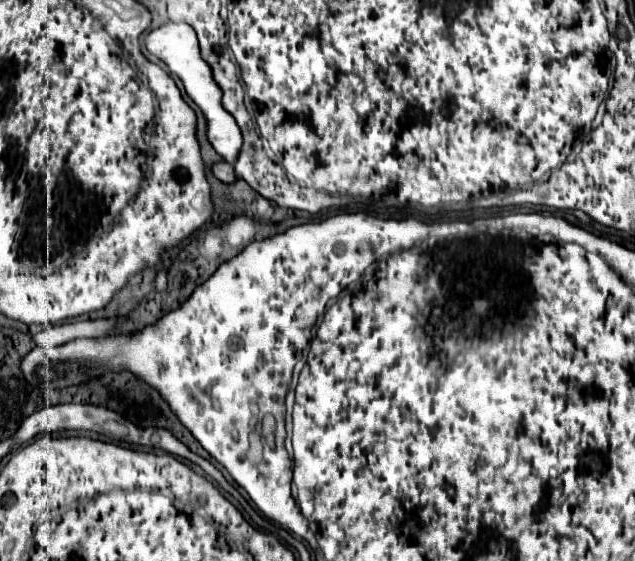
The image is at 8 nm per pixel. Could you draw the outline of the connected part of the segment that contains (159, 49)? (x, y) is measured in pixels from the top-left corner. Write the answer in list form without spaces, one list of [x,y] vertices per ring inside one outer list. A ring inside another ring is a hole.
[[[168,22],[156,30],[152,30],[148,36],[146,36],[146,48],[148,52],[160,60],[172,74],[176,74],[184,88],[186,88],[186,94],[192,98],[192,102],[200,108],[202,116],[206,118],[206,124],[208,124],[208,130],[206,130],[206,138],[208,142],[212,144],[212,148],[228,162],[232,164],[238,156],[238,150],[242,146],[242,134],[240,134],[240,128],[236,124],[236,120],[222,108],[222,102],[220,102],[220,88],[216,86],[214,78],[212,78],[212,70],[210,66],[200,58],[200,48],[198,48],[198,40],[196,40],[196,32],[192,32],[192,28],[188,24],[174,24],[174,22]]]

